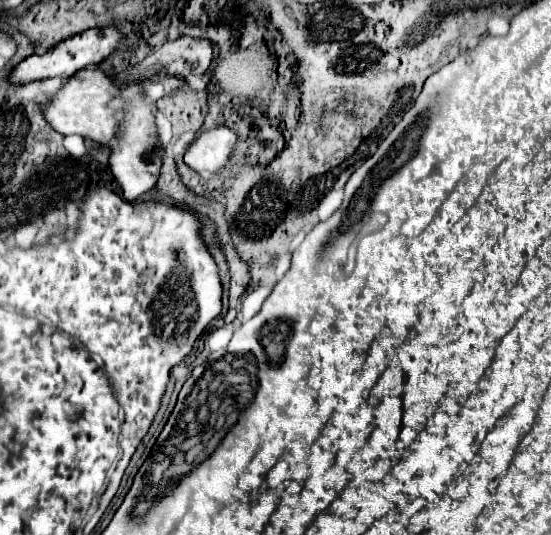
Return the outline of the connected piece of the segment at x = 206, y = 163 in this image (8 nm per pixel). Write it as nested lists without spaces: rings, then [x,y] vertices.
[[[216,126],[212,130],[204,130],[188,146],[184,162],[198,174],[204,176],[218,174],[228,164],[236,142],[238,136],[228,126]]]

